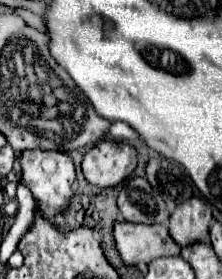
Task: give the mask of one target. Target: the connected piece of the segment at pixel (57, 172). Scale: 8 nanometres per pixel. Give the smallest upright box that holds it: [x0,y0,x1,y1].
[22,149,74,223]

